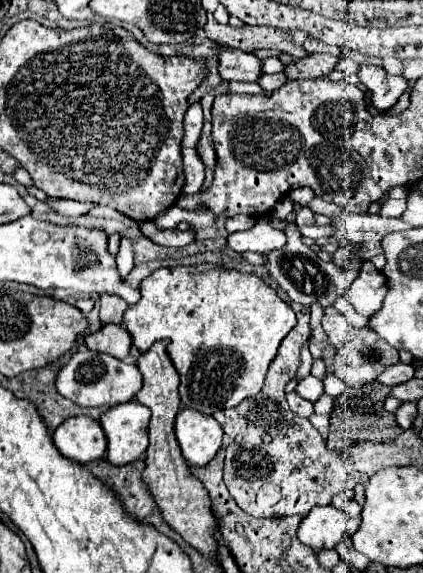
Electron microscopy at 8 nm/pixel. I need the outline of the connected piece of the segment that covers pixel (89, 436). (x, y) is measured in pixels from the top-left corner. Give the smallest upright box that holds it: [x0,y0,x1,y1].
[53,416,107,464]

